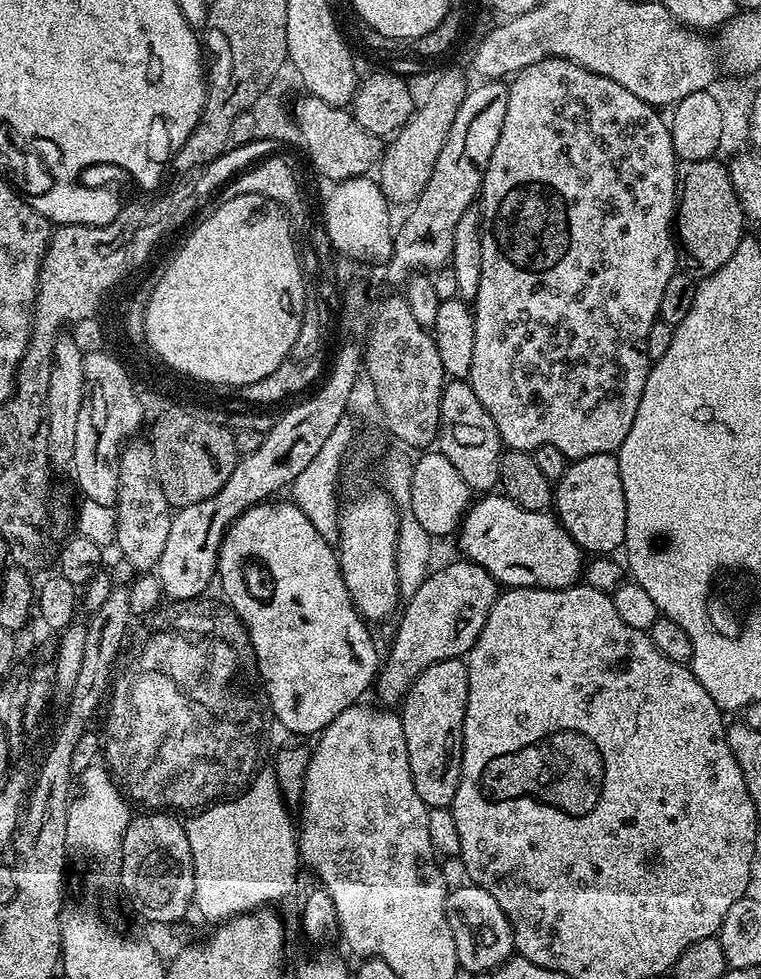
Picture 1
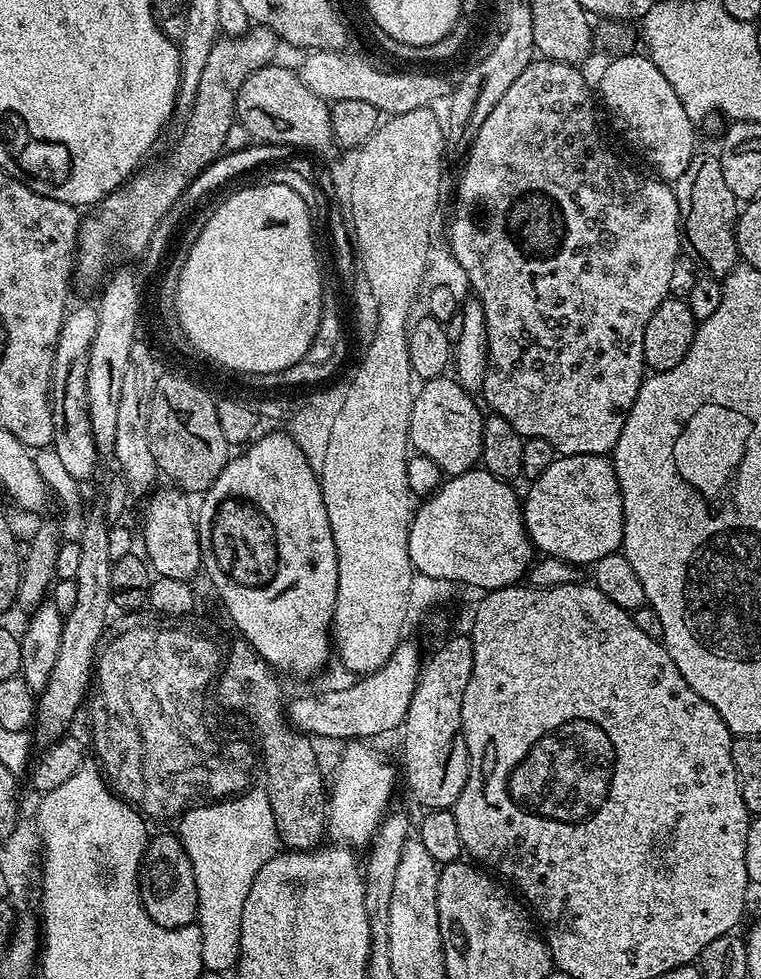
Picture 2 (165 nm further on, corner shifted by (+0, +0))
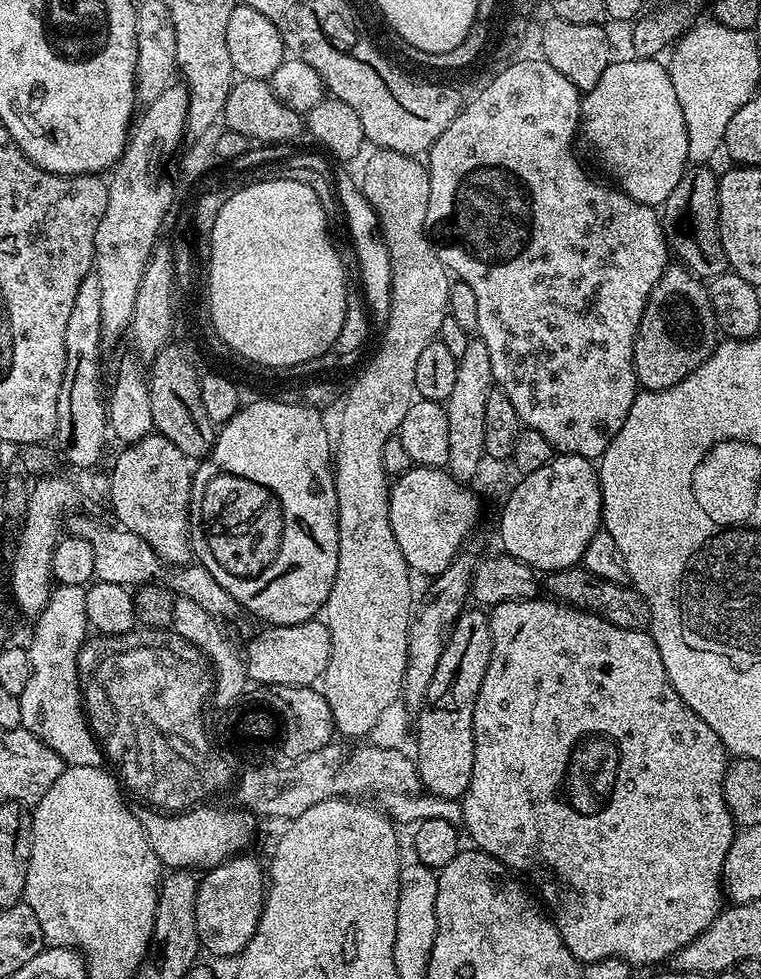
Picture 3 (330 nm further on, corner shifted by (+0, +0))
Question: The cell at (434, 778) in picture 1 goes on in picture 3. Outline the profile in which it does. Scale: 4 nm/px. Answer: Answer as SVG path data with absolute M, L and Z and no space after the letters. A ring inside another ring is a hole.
M464 610L453 626L449 641L434 671L425 700L418 712L414 724L414 759L420 772L420 780L427 792L433 792L447 800L463 797L464 791L470 786L470 774L474 770L474 702L478 698L478 690L482 686L482 678L486 678L486 670L490 666L492 653L492 635L490 634L489 613L484 610L470 612Z

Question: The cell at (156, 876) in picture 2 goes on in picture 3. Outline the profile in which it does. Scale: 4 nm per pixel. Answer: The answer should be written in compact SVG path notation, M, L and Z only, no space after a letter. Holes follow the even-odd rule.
M241 854L233 856L232 859L224 861L215 870L208 870L203 873L199 881L196 898L196 926L199 947L209 952L212 956L239 957L246 942L250 942L252 932L256 929L256 920L260 917L260 906L264 903L266 891L266 868L259 864L252 854Z

